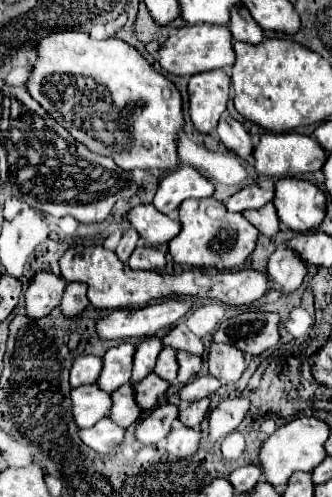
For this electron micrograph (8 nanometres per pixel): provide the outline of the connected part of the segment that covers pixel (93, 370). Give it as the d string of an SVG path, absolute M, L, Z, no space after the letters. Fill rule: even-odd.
M80 356L76 358L72 370L70 370L70 386L78 388L82 384L94 384L100 376L102 360L98 356Z

